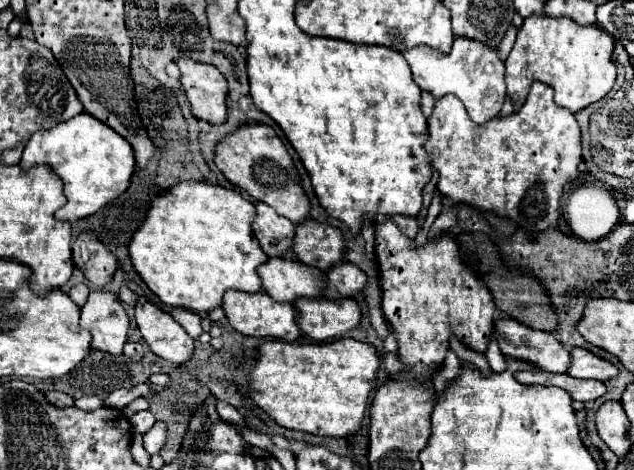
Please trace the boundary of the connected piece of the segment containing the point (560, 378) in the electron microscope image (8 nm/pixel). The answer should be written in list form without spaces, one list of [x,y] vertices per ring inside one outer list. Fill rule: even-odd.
[[[519,372],[515,378],[521,384],[541,384],[541,386],[559,386],[567,390],[573,400],[577,402],[591,402],[597,400],[607,392],[605,384],[601,380],[579,380],[569,374],[553,374],[553,372]]]

